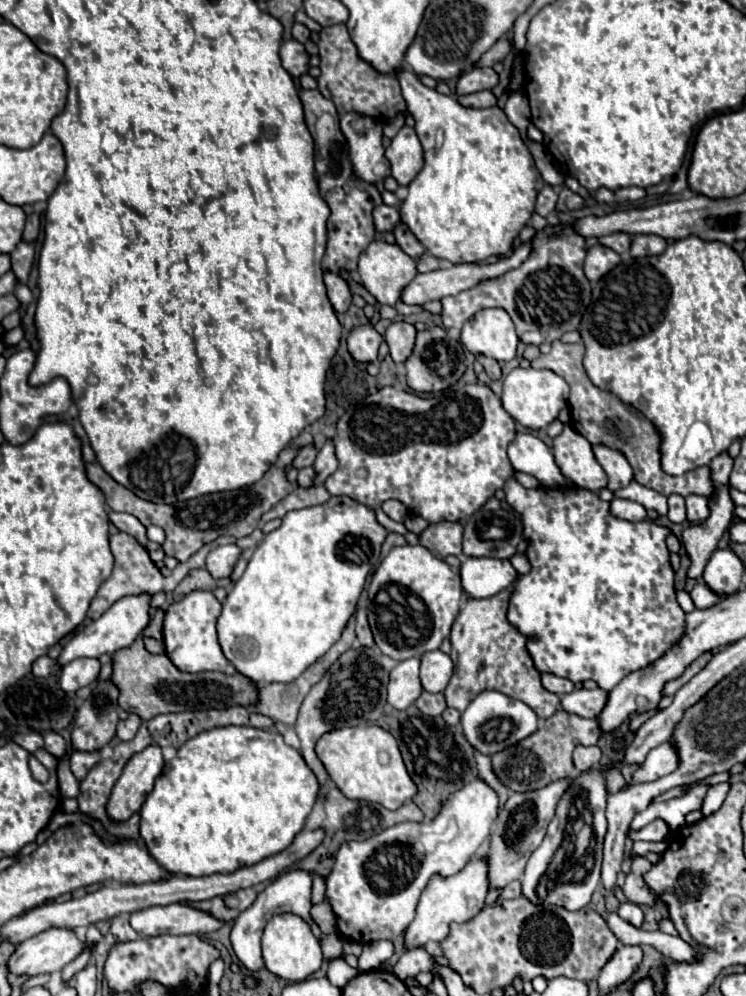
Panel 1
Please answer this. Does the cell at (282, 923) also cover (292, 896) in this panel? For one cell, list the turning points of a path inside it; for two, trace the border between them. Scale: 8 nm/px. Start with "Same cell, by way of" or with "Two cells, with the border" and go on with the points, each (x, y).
Two cells, with the border (266, 968), (262, 955), (261, 938), (263, 937), (267, 922), (273, 916), (284, 913), (300, 916), (309, 924), (313, 934), (320, 940), (325, 961)

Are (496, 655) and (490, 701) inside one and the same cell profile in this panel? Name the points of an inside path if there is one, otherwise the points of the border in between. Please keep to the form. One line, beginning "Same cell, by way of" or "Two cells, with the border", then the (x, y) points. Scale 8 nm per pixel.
Two cells, with the border (462, 713), (481, 692), (494, 690), (525, 702), (537, 713), (540, 719)

